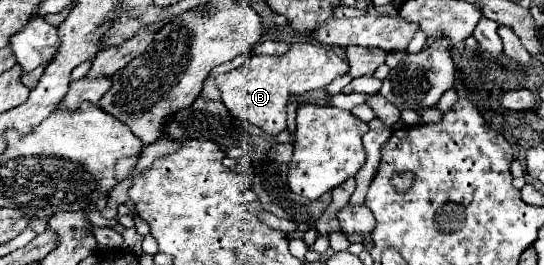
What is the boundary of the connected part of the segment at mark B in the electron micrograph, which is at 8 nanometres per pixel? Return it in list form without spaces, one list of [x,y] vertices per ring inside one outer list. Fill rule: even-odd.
[[[295,43],[283,55],[253,55],[241,67],[217,75],[215,83],[221,91],[221,101],[239,119],[261,127],[265,133],[279,135],[287,127],[287,99],[293,93],[305,93],[329,85],[335,77],[349,71],[347,61],[333,49],[315,43]]]

